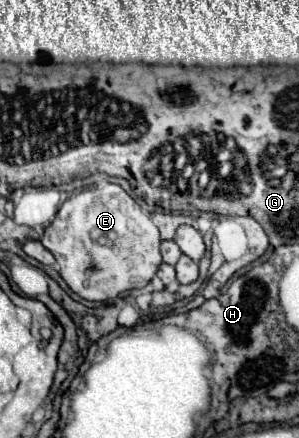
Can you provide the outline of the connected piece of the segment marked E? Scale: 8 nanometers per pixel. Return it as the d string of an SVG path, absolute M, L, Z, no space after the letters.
M105 184L101 188L83 190L67 198L61 210L57 212L55 220L45 228L41 244L55 256L57 270L67 282L67 286L75 294L91 302L105 302L109 298L117 298L121 292L147 286L161 266L161 240L157 226L151 222L149 216L143 214L141 206L117 184Z

